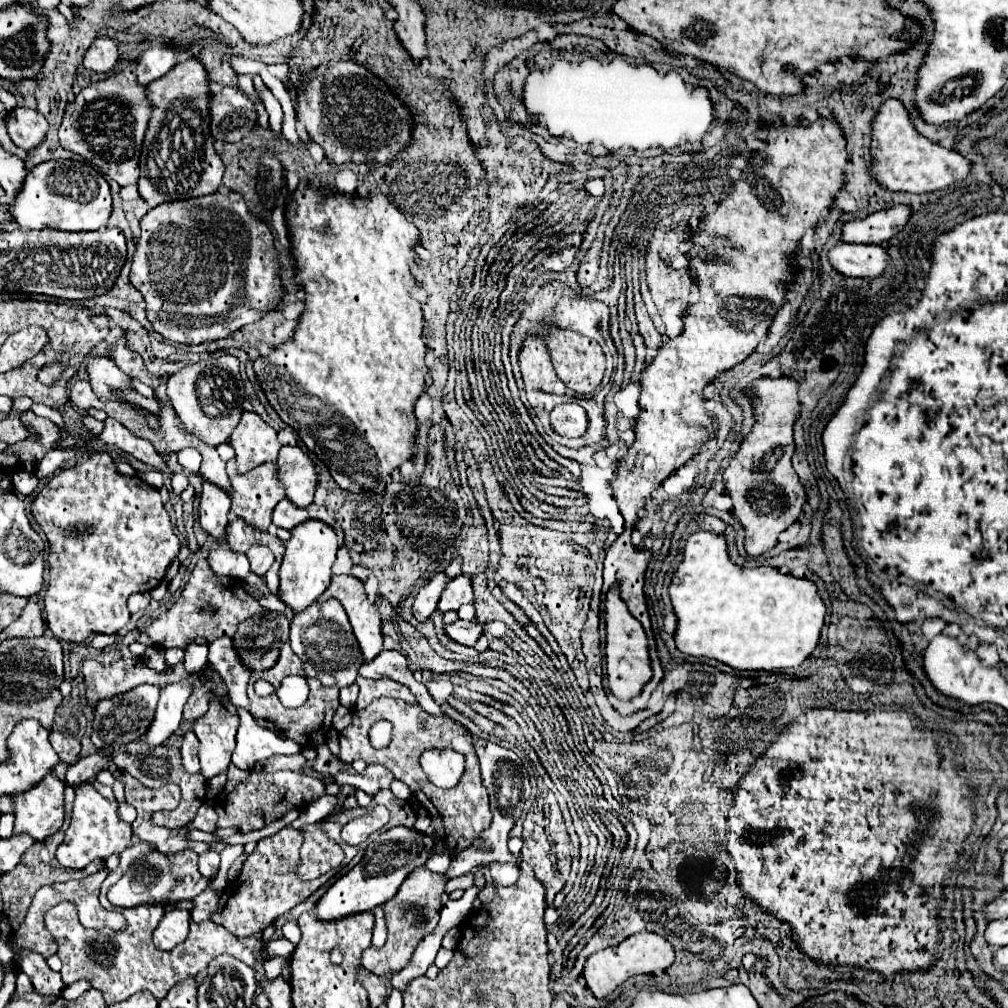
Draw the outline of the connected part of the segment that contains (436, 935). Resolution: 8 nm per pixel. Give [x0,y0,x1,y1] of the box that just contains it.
[391,925,451,991]

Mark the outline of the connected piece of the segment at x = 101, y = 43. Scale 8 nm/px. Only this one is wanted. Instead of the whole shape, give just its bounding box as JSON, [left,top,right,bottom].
[83,35,119,73]

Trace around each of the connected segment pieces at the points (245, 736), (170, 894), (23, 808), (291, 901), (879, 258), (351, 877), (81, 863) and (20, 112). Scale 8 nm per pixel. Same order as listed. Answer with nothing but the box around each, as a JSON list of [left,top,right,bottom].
[[233,709,301,769],[107,851,209,907],[13,773,63,841],[211,827,331,937],[829,243,889,277],[317,827,435,921],[57,783,131,869],[5,107,49,151]]

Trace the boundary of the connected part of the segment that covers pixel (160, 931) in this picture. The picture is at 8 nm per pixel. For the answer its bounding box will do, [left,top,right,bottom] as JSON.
[153,907,191,949]

